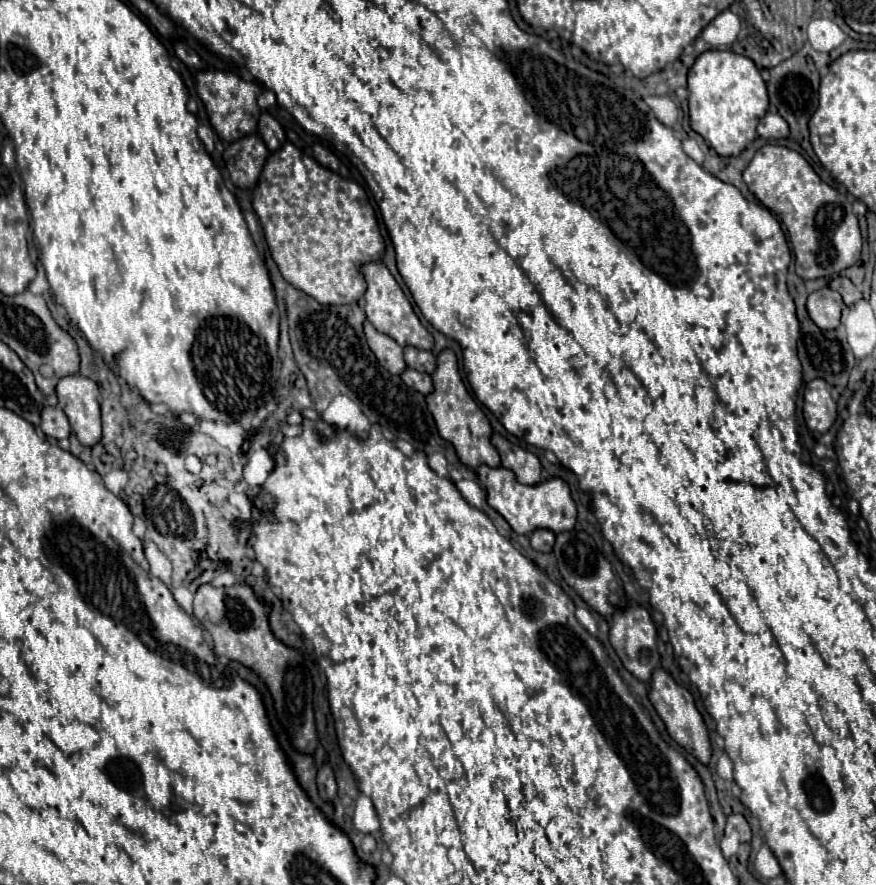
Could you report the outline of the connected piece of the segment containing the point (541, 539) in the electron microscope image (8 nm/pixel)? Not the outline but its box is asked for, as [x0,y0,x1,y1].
[529,529,555,553]

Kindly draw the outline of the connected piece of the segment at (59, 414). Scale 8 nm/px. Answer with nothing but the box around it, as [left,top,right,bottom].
[41,407,71,439]

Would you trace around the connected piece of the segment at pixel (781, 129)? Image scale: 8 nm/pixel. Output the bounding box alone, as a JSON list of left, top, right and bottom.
[757,113,789,139]

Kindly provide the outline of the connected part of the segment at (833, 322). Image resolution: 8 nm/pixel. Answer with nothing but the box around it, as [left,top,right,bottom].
[807,287,843,329]

